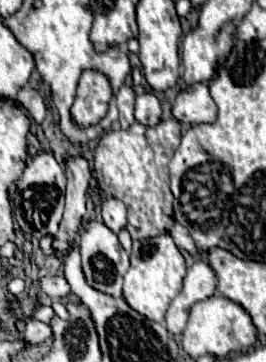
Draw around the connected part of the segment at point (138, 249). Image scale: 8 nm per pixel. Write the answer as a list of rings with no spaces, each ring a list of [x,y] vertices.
[[[170,234],[136,240],[130,252],[130,270],[124,276],[124,300],[130,304],[130,308],[146,316],[148,320],[162,322],[168,304],[182,290],[184,274],[186,274],[184,258]]]

